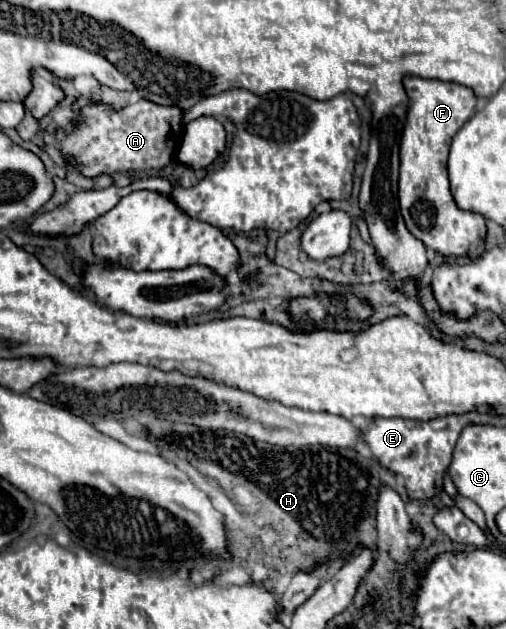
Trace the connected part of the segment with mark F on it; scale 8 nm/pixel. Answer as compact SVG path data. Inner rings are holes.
M409 76L403 80L411 100L407 122L401 138L401 176L399 176L399 206L409 232L437 254L477 258L485 252L485 218L473 212L459 210L447 180L447 154L457 130L475 114L477 96L471 88Z

